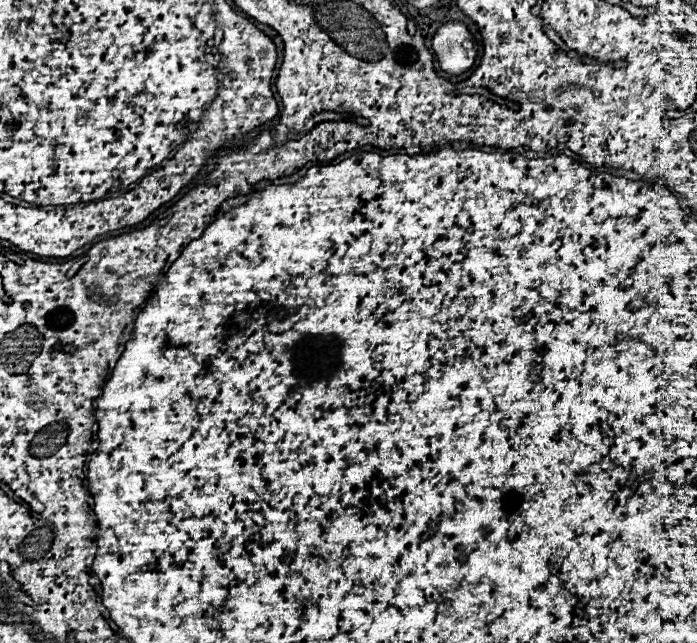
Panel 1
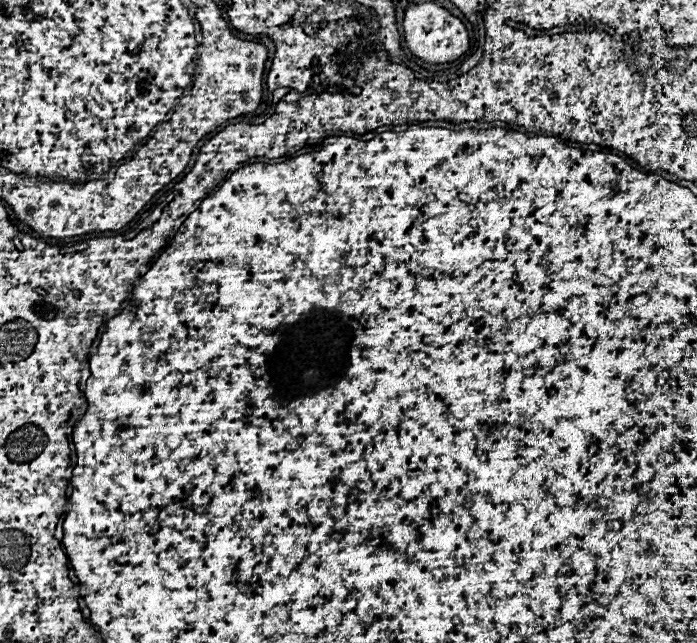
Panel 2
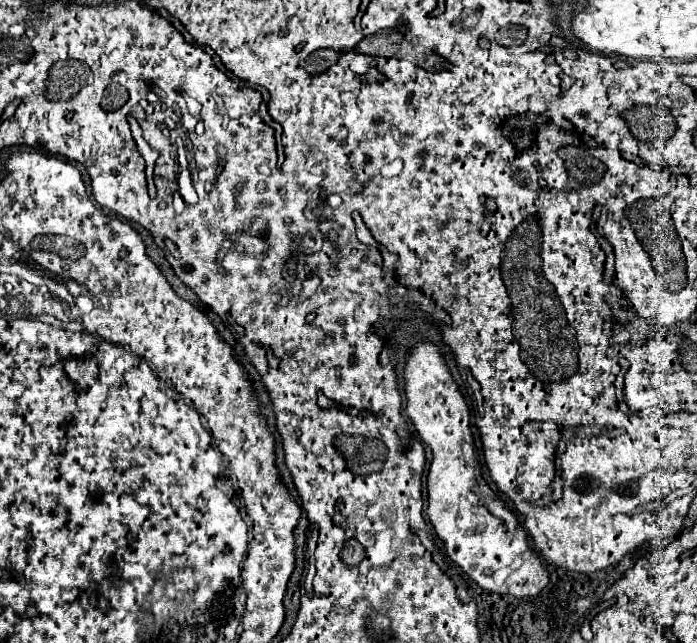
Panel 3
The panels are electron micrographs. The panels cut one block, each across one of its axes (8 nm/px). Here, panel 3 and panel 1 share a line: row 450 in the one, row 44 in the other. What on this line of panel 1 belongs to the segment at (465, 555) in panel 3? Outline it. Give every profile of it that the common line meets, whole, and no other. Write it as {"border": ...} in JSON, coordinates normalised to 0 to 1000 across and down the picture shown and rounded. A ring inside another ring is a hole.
{"border":[[[648,34],[648,44],[628,44],[620,56],[620,78],[631,96],[631,106],[643,115],[663,115],[680,103],[683,78],[669,78],[663,68],[674,62],[674,50],[666,37]]]}

